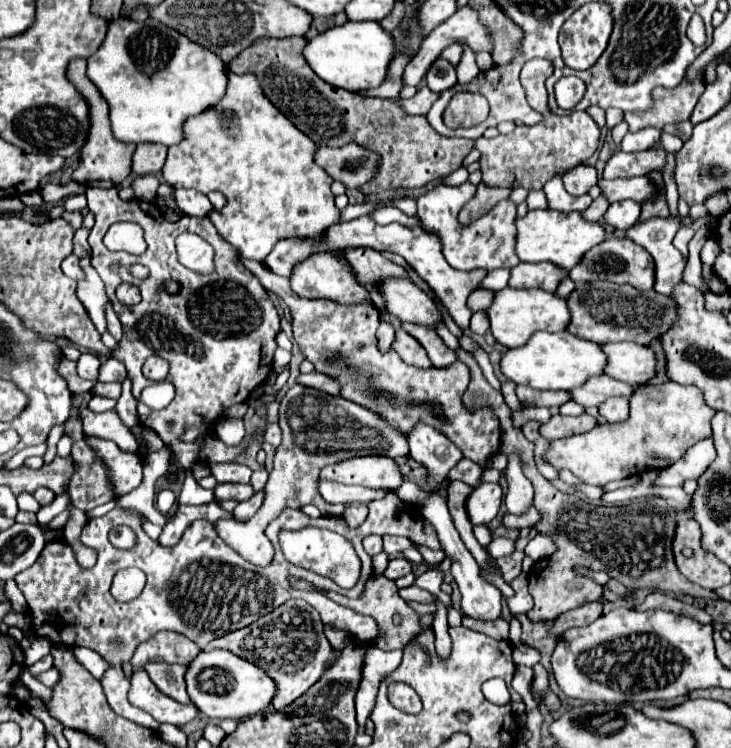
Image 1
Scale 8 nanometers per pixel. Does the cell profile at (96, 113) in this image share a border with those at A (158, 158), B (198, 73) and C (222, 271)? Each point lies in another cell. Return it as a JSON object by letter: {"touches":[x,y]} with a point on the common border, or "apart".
{"A":{"touches":[131,160]},"B":{"touches":[107,104]},"C":{"touches":[102,188]}}

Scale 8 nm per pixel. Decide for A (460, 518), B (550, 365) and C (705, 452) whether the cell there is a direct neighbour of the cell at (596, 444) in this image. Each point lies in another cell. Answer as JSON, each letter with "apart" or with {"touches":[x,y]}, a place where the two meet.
{"A":"apart","B":"apart","C":{"touches":[685,452]}}

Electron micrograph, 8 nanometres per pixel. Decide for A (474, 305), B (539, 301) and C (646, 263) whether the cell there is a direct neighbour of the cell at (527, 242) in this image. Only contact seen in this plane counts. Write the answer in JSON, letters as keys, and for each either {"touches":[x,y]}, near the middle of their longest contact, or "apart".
{"A":"apart","B":"apart","C":{"touches":[586,252]}}

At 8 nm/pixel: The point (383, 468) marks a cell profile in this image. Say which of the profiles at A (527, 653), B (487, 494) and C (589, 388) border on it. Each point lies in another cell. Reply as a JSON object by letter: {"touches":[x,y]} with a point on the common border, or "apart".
{"A":"apart","B":"apart","C":"apart"}

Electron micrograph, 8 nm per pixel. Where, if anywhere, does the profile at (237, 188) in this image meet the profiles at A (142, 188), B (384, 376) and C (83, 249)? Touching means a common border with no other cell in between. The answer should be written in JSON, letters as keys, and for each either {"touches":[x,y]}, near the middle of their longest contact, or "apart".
{"A":{"touches":[156,187]},"B":{"touches":[249,258]},"C":"apart"}

